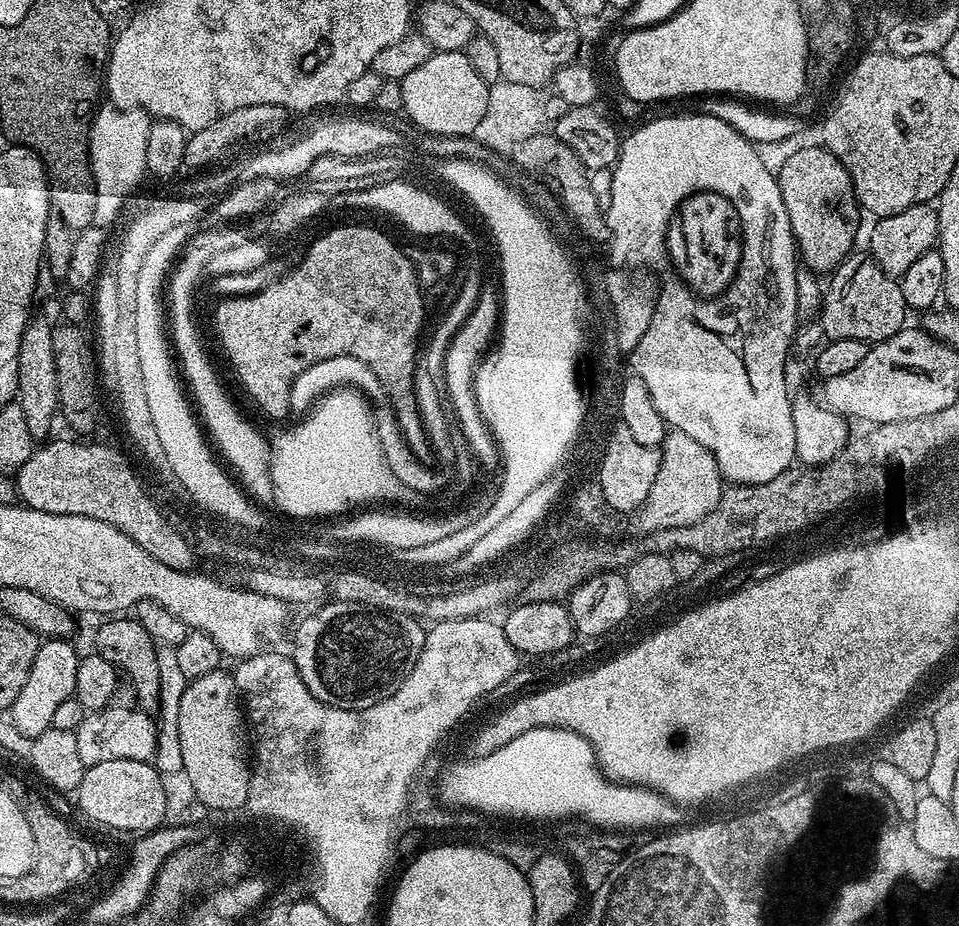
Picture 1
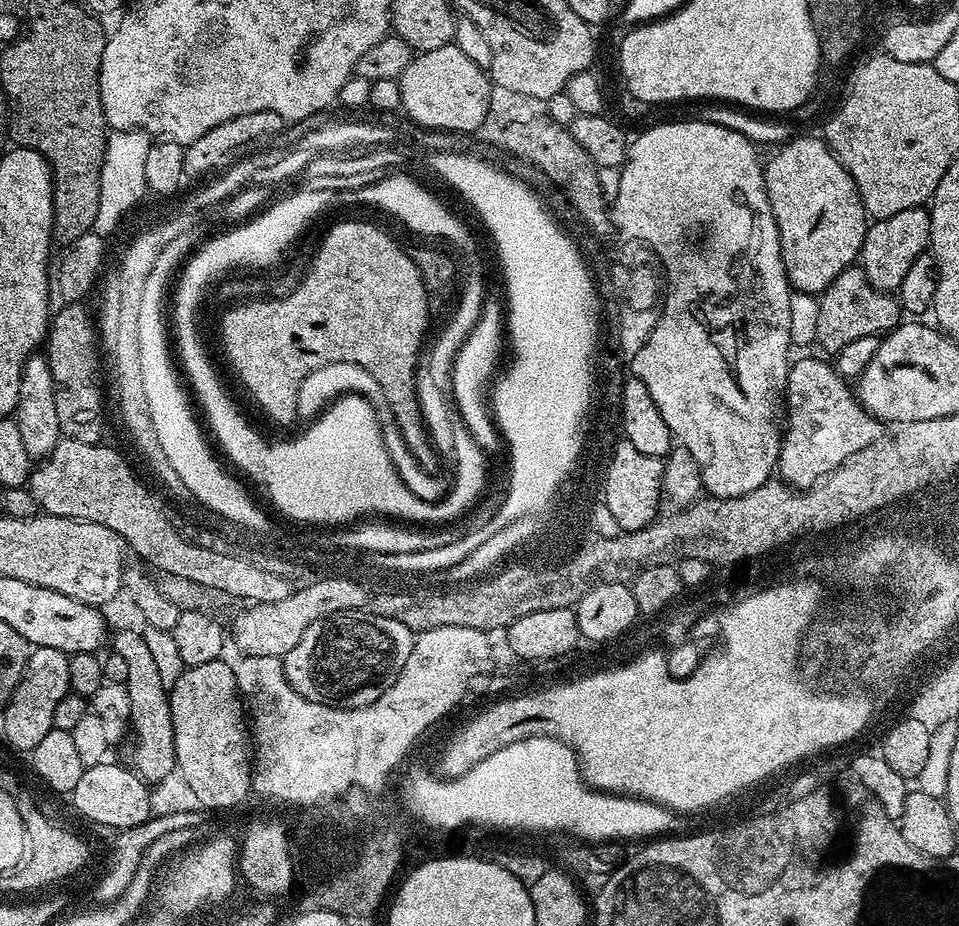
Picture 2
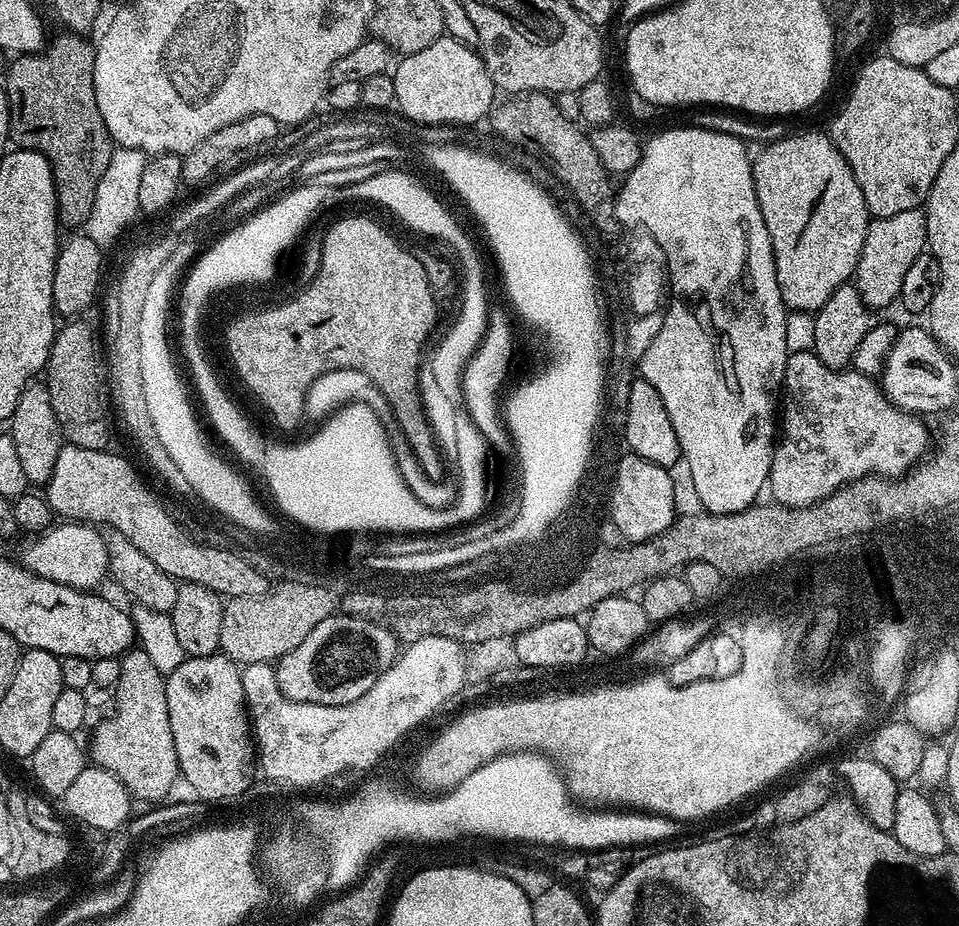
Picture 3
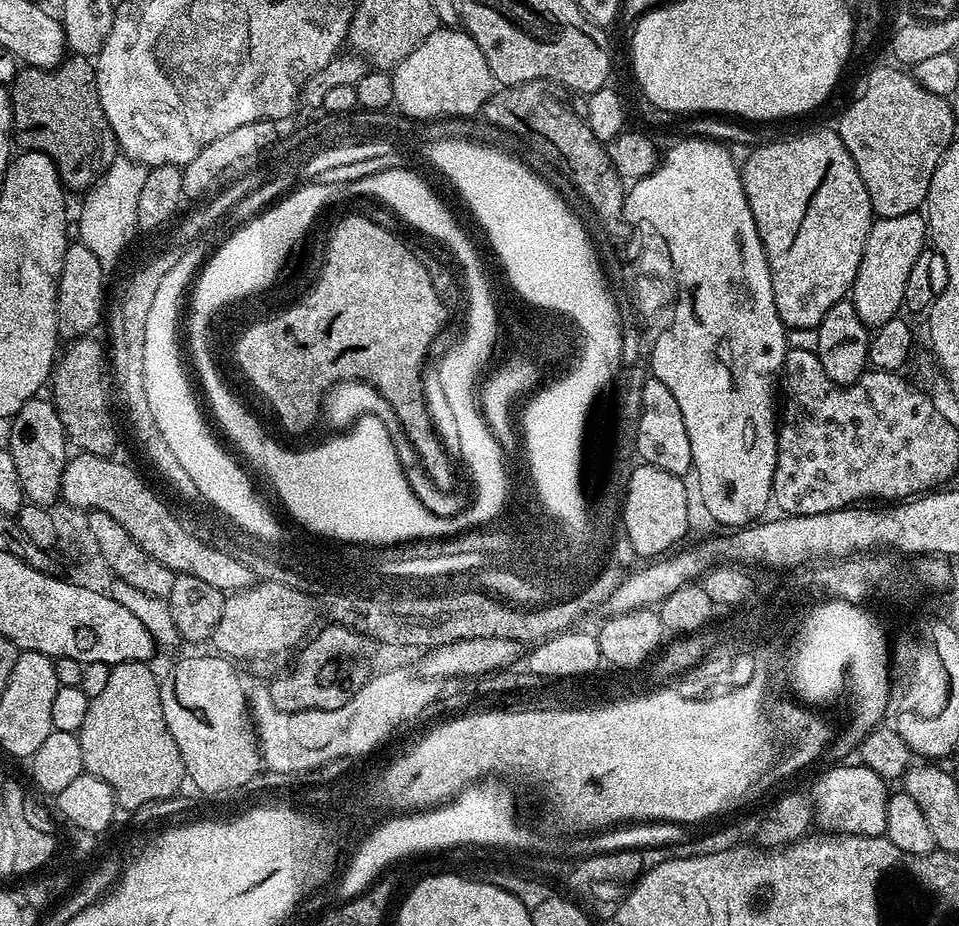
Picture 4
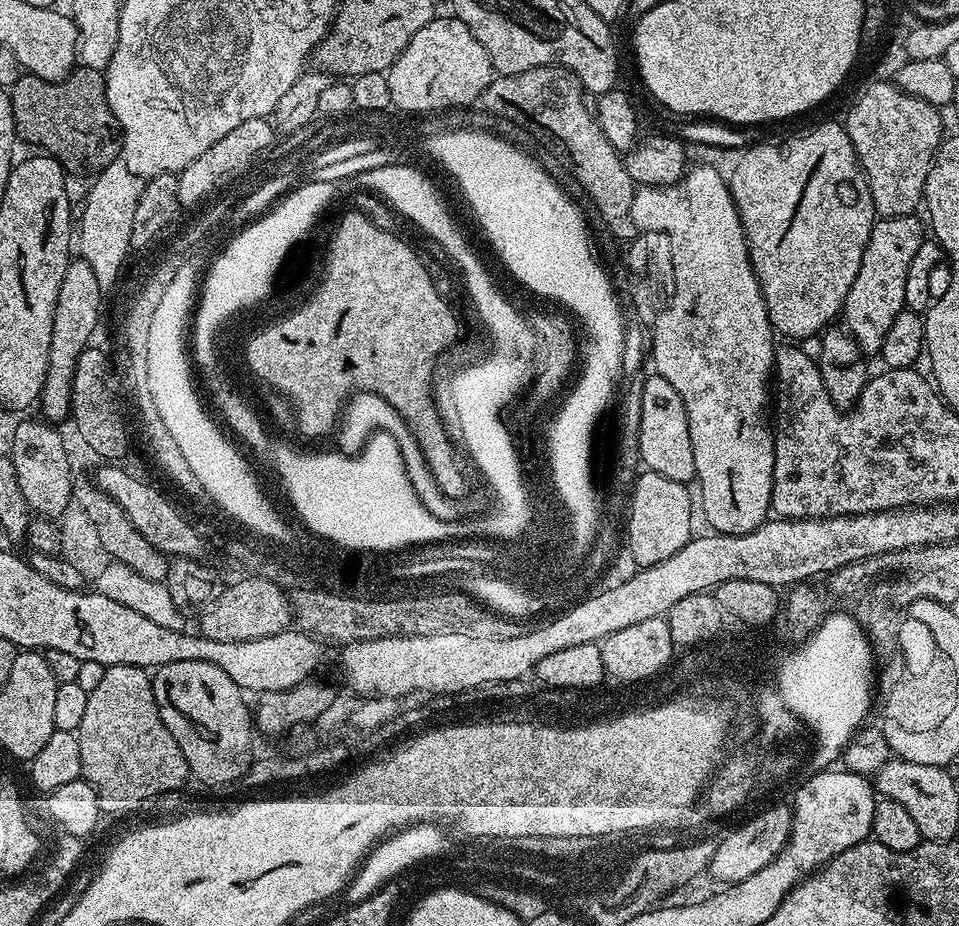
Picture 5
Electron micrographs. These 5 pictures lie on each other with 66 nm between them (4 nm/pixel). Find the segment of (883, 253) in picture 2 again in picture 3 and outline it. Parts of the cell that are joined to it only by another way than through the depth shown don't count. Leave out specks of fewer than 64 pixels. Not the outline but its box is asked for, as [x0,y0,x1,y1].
[854,208,929,308]

